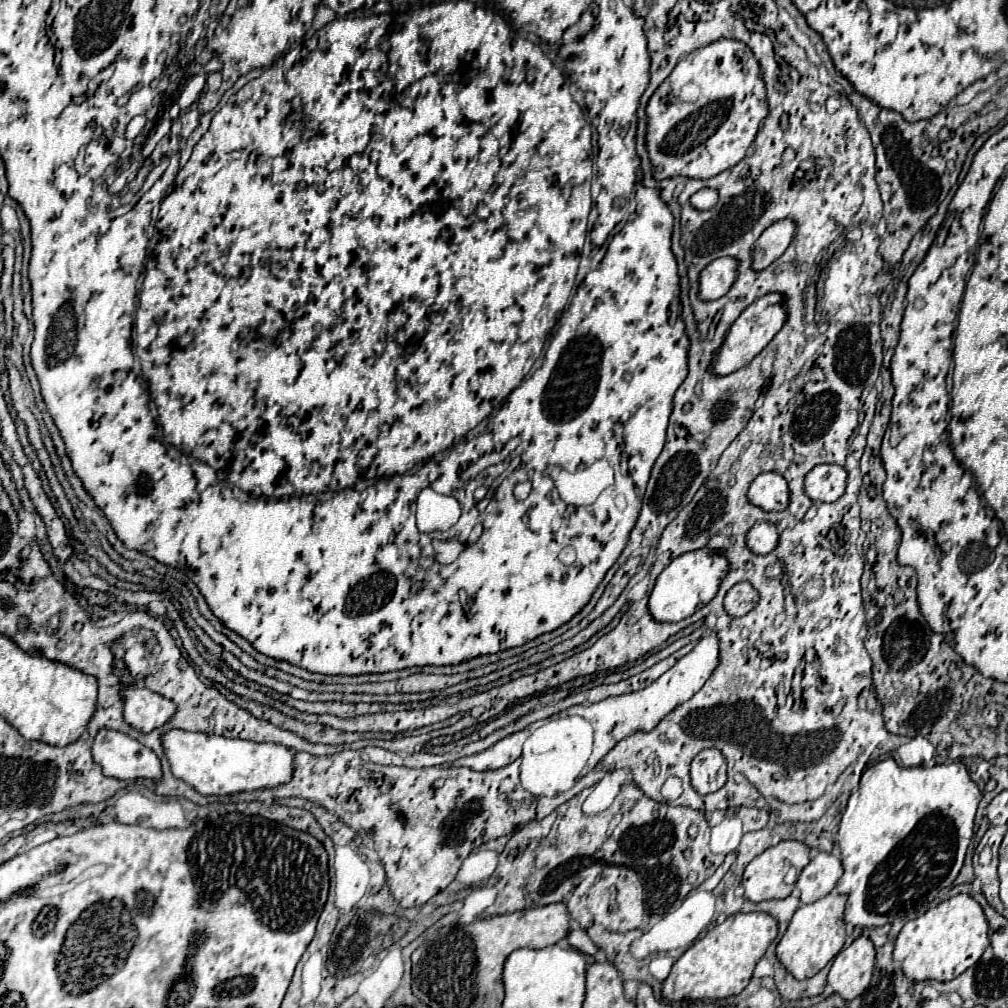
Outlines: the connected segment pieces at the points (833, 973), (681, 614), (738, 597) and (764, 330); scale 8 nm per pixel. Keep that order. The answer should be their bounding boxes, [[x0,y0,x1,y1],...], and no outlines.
[[828,935,874,1001],[648,547,730,623],[724,581,760,617],[714,293,788,375]]

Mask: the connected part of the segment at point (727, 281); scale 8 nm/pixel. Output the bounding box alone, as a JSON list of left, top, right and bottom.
[700,257,736,301]

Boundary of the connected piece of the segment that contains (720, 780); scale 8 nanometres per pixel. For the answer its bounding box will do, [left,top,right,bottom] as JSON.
[690,749,728,795]

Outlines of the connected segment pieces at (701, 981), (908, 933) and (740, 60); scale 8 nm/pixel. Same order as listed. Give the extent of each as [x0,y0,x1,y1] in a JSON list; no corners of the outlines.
[[662,913,778,1003],[894,895,990,983],[646,39,768,181]]

